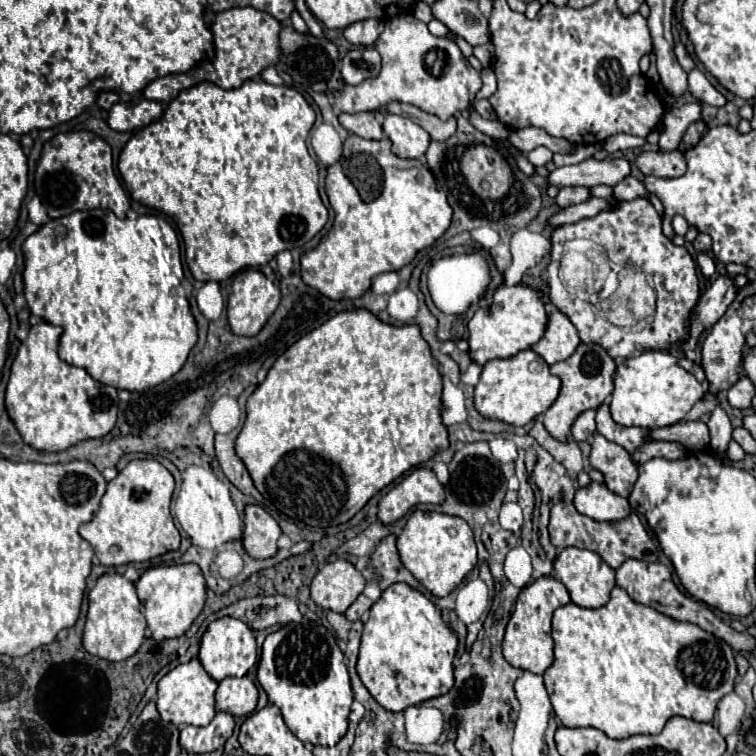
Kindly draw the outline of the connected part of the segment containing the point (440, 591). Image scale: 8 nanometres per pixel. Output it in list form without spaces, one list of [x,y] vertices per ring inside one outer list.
[[[415,511],[397,539],[397,549],[403,565],[435,597],[447,597],[477,565],[477,547],[473,541],[473,531],[463,519],[455,519],[453,515]]]

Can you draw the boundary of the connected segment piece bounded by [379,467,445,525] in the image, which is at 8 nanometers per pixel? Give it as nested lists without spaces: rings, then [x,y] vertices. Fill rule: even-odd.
[[[427,467],[415,469],[407,475],[399,485],[395,485],[381,501],[379,501],[379,519],[385,525],[395,523],[407,511],[419,503],[443,503],[445,489],[437,481],[435,473]]]

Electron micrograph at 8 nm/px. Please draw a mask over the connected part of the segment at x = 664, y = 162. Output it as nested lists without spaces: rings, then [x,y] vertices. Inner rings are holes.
[[[679,149],[669,153],[645,151],[637,157],[635,165],[643,175],[655,175],[661,179],[673,179],[675,175],[683,175],[683,171],[687,169],[687,161],[683,159],[683,151]]]

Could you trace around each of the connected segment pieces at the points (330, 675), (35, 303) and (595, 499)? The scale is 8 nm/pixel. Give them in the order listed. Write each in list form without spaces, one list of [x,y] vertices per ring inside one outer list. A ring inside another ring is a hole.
[[[289,623],[267,635],[257,667],[257,679],[269,701],[281,709],[285,725],[303,741],[333,747],[347,733],[353,689],[345,655],[335,637],[317,623]]]
[[[89,209],[89,211],[75,211],[71,215],[65,215],[61,219],[51,219],[43,227],[39,227],[27,241],[23,243],[23,257],[25,257],[25,271],[23,271],[23,291],[27,305],[31,313],[51,325],[61,325],[63,335],[59,343],[59,357],[67,361],[69,365],[83,367],[95,381],[103,385],[111,385],[115,389],[127,389],[127,391],[145,391],[149,387],[155,387],[163,383],[163,379],[171,379],[175,371],[183,367],[187,361],[189,351],[197,343],[197,323],[191,313],[191,305],[187,297],[173,293],[181,285],[183,279],[183,265],[181,265],[181,249],[179,249],[179,239],[175,229],[169,225],[167,219],[157,217],[157,215],[143,215],[137,219],[119,219],[113,211],[103,211],[103,209]],[[63,225],[67,233],[63,237],[55,235],[55,227]]]
[[[591,481],[587,487],[577,489],[575,507],[579,513],[595,521],[619,521],[631,513],[625,497],[615,495],[605,483]]]

